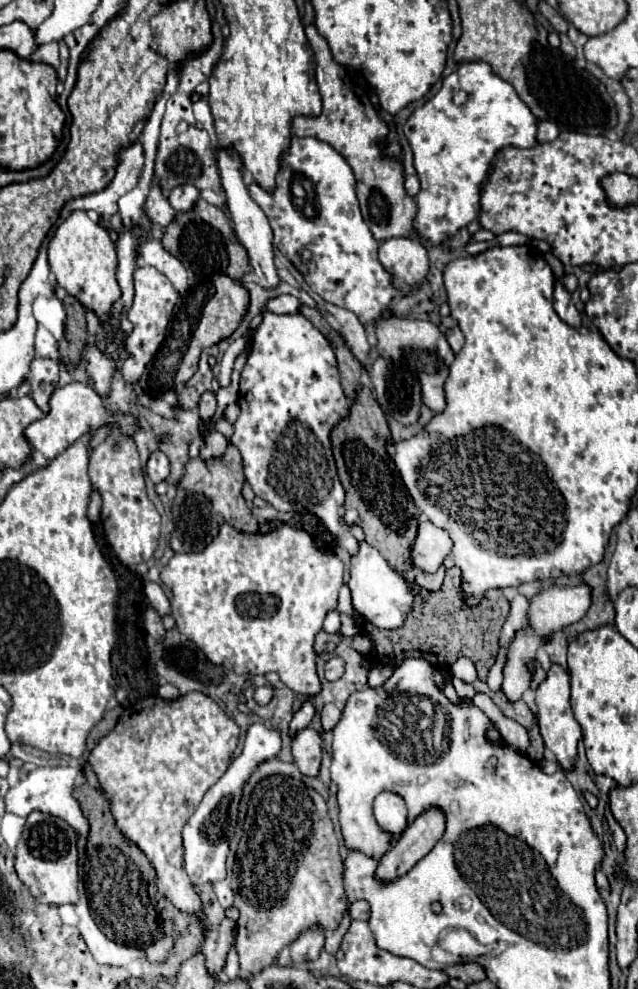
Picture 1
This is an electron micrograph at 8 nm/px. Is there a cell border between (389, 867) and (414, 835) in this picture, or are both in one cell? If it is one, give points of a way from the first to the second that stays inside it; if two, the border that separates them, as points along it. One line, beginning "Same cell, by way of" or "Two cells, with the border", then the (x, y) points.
Same cell, by way of (399, 851)

